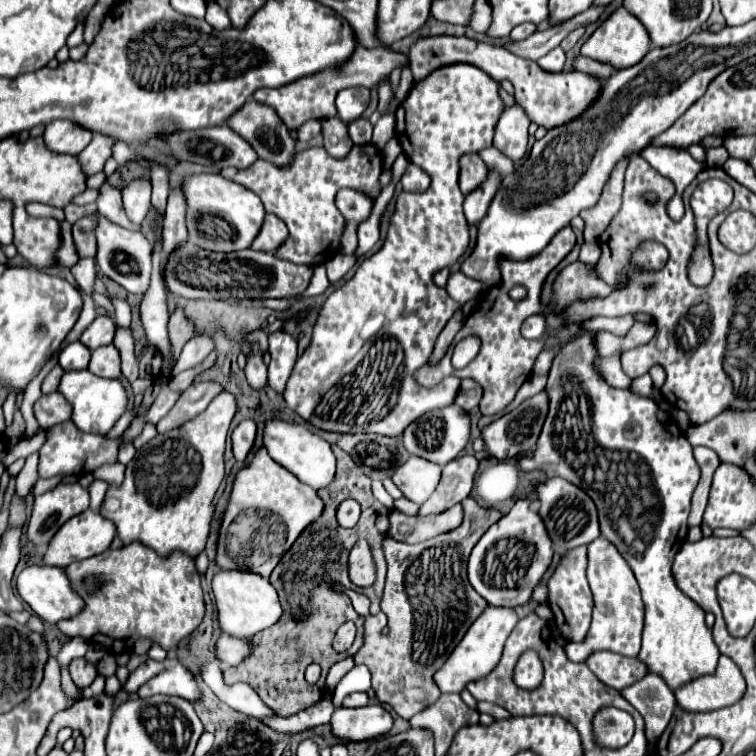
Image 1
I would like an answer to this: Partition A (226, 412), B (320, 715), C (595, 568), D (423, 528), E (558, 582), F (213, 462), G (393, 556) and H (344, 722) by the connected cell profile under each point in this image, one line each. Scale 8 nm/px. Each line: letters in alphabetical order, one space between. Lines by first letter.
A F
B
C
D
E
G
H

